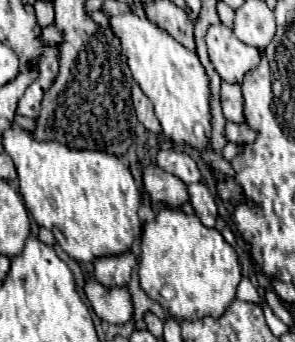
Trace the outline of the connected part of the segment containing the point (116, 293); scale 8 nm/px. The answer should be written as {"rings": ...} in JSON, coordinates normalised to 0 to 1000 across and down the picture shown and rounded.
{"rings":[[[295,819],[288,860],[322,918],[369,947],[431,947],[458,924],[458,889],[424,842],[363,842]]]}

